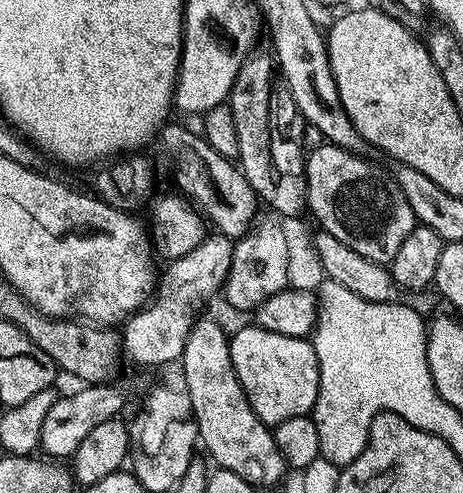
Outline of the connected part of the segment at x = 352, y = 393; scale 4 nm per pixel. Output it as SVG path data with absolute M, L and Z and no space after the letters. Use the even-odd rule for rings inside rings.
M325 279L318 288L318 316L314 326L314 344L316 346L316 358L320 364L320 390L314 410L314 420L318 427L318 443L320 444L320 456L325 457L330 463L337 467L349 465L364 450L368 444L368 428L370 423L375 419L376 414L384 412L382 405L388 405L388 401L400 401L404 405L404 413L416 413L416 409L424 409L424 405L432 405L432 401L442 400L438 391L432 393L434 379L431 378L430 367L427 363L427 341L426 321L419 317L414 310L408 305L393 302L370 302L360 298L354 291L347 290L346 287L338 282Z

